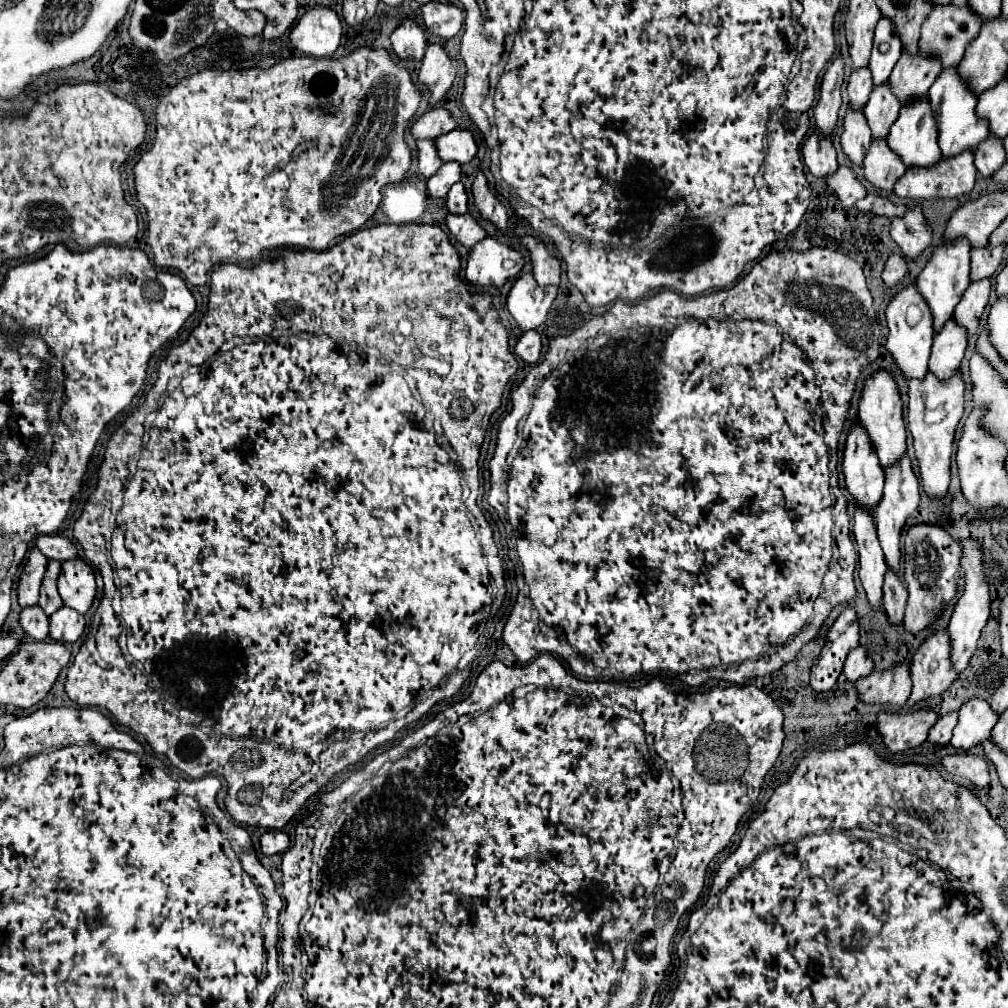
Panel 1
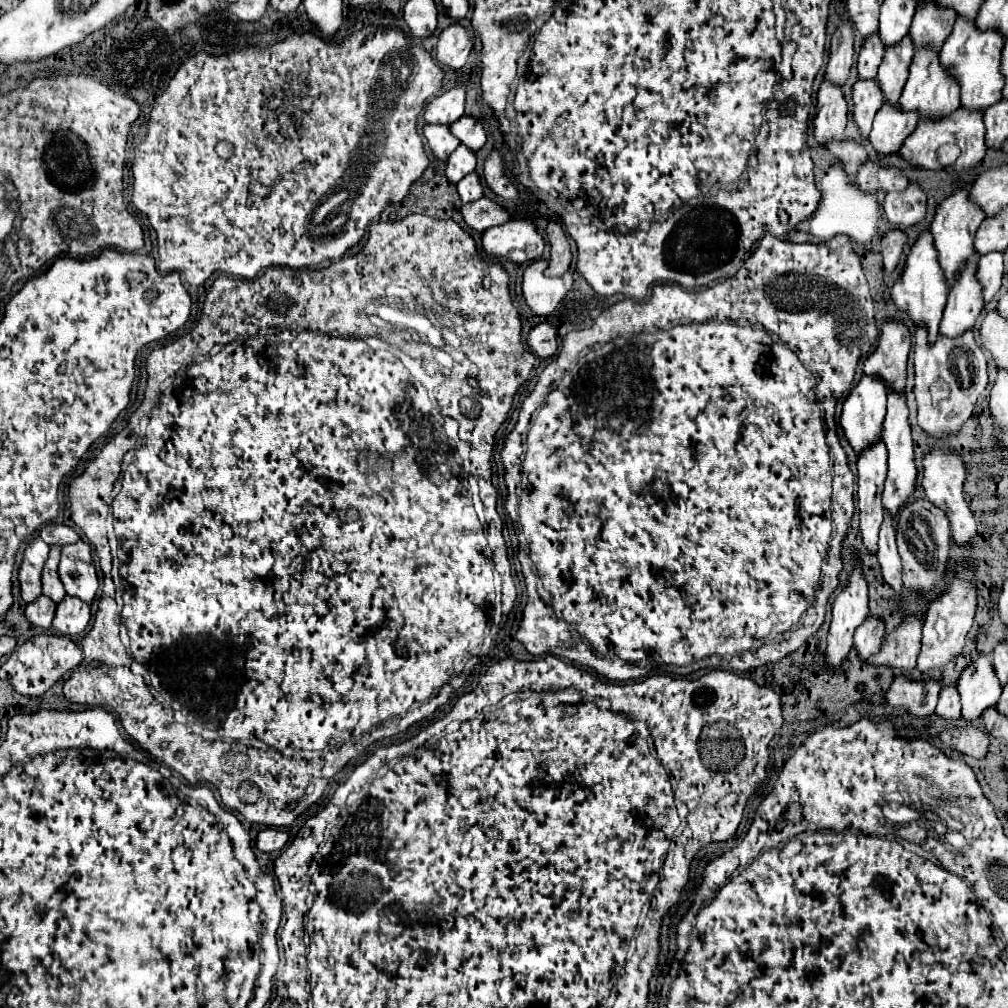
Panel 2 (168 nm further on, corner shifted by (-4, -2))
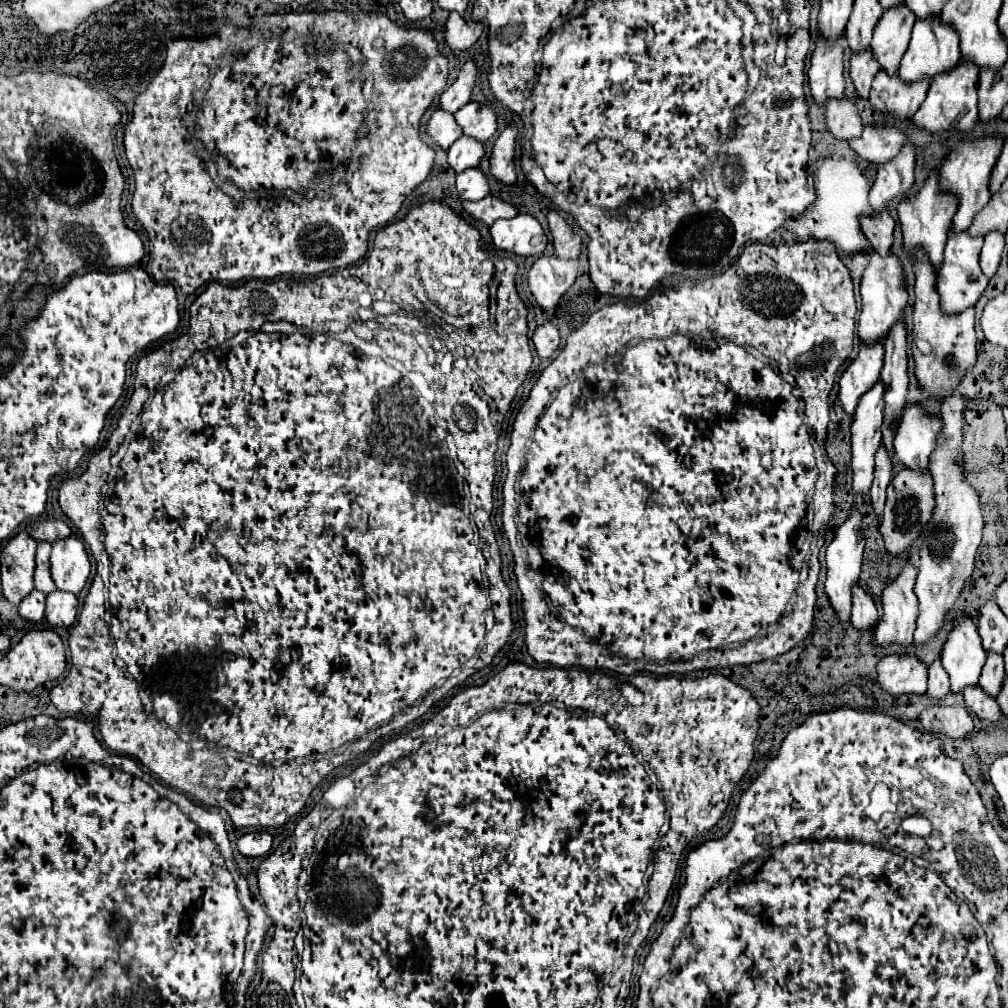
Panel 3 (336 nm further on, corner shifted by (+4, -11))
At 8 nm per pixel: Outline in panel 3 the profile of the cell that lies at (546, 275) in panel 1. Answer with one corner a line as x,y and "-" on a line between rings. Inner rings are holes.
551,210
547,214
547,222
553,236
555,256
561,260
575,260
581,250
581,238
569,228
569,224
561,218
557,210

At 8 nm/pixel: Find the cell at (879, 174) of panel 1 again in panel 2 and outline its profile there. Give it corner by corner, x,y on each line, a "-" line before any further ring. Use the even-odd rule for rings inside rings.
883,101
873,119
873,131
869,135
869,141
879,155
887,157
901,149
903,141
909,137
909,133
913,133
913,127
917,127
917,121
917,111
901,111
899,103

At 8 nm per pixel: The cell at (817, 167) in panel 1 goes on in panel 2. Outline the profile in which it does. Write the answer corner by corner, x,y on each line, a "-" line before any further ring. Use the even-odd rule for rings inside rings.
823,79
817,91
817,107
815,107
815,119
813,119
815,139
819,145
825,145
829,139
845,137
847,109
849,105
841,85
835,85

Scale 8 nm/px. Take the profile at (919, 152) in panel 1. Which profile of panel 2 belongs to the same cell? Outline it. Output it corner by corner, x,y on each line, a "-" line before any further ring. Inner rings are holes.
915,51
915,57
909,67
909,79
903,87
899,103
905,111
917,109
921,115
927,115
927,117
949,115
961,103
957,79
953,79
953,75
949,75
949,71
945,71
945,67
941,67
939,55
933,55
933,51

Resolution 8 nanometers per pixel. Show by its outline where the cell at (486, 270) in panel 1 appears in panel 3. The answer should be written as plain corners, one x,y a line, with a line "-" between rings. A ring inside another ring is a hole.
517,214
511,220
497,220
491,228
491,242
515,256
539,256
547,246
541,224
529,214

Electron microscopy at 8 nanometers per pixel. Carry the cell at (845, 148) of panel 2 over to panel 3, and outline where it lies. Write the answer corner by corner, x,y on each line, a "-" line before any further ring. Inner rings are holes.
843,98
839,104
827,104
825,108
825,126
827,132
837,140
853,140
861,136
863,124
857,114
857,108
851,100

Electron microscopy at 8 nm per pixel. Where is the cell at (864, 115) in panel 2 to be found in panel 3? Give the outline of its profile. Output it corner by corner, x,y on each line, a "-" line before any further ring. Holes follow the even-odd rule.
869,52
869,56
851,56
851,68
849,68
849,76
855,84
857,96
863,100
869,100
869,92
871,92
871,84
877,76
879,68
877,62
873,60
873,54

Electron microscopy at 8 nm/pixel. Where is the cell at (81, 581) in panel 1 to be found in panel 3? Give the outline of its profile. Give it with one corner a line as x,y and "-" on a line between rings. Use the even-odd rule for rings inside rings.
77,536
57,540
51,552
51,576
59,590
79,594
89,580
91,564
83,542

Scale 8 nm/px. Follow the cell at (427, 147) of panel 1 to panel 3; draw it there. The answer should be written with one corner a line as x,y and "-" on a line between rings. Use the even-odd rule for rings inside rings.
439,108
431,114
427,122
427,134
431,136
433,144
441,150
449,150
451,144
461,138
461,128
457,128
457,122
449,112
441,112

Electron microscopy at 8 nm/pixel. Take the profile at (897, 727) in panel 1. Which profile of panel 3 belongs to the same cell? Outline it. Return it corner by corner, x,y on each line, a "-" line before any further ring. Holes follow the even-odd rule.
885,656
877,664
879,684
891,696
927,692
927,668
915,656

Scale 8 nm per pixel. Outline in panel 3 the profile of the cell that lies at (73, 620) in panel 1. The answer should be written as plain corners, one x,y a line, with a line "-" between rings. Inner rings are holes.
55,590
53,596
47,596
45,622
49,628
69,628
77,620
77,598
69,592

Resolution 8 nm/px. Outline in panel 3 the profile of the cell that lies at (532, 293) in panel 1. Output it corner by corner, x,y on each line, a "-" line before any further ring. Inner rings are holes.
541,256
533,262
527,282
533,300
551,310
559,298
573,286
577,278
577,260
557,260
555,256

